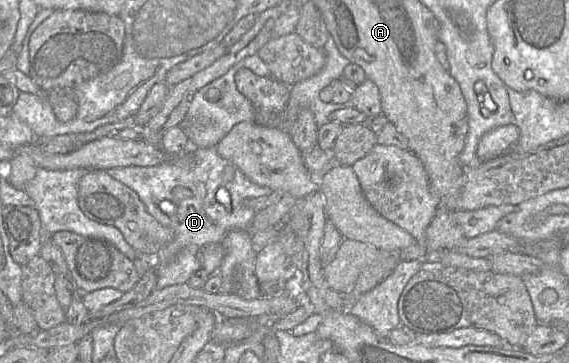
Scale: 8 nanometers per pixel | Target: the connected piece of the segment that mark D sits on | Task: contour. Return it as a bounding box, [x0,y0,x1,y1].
[105,145,271,290]

